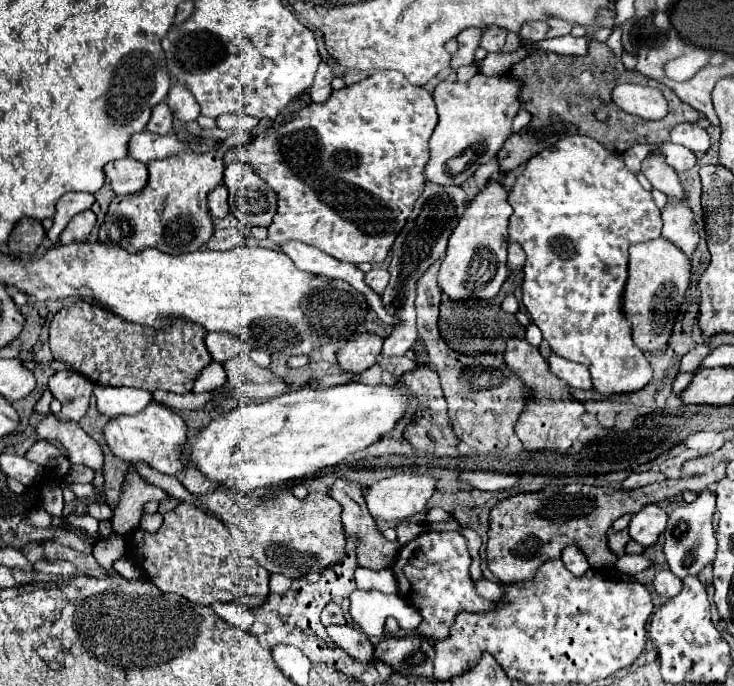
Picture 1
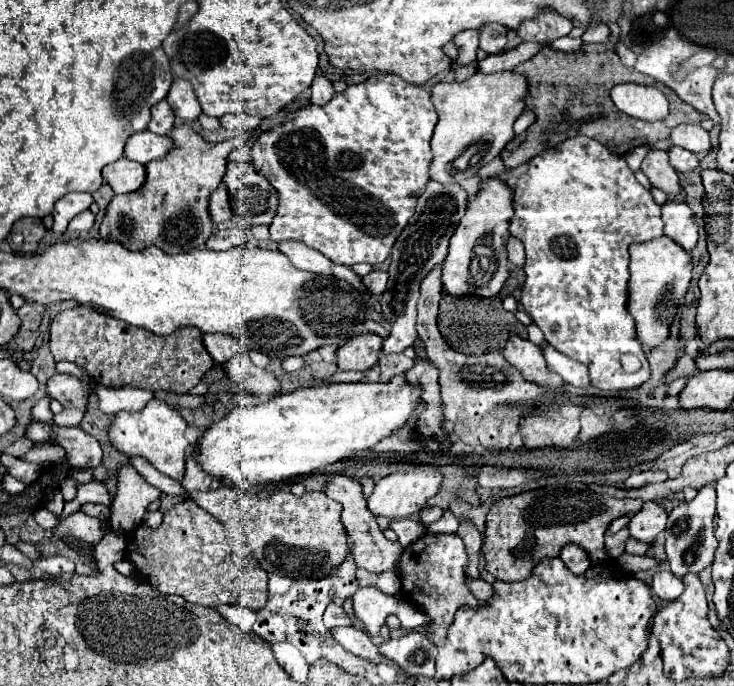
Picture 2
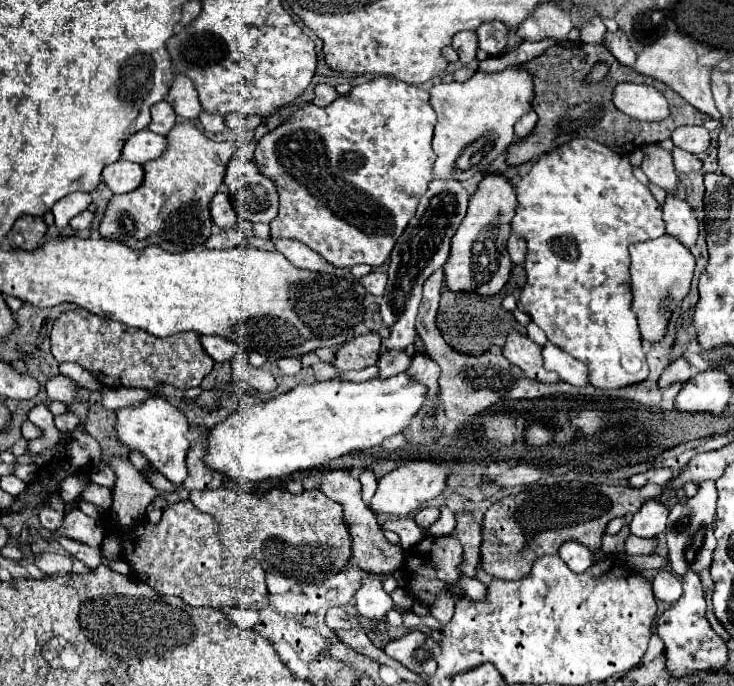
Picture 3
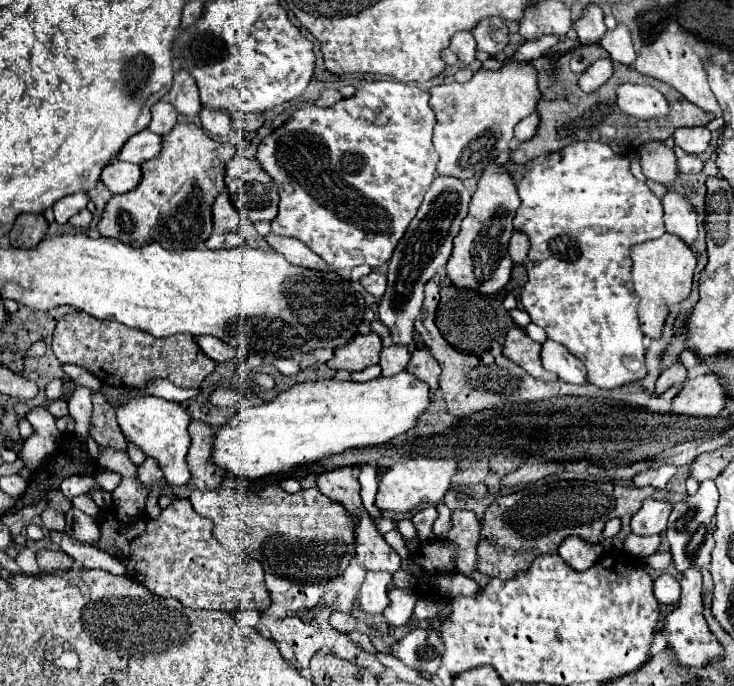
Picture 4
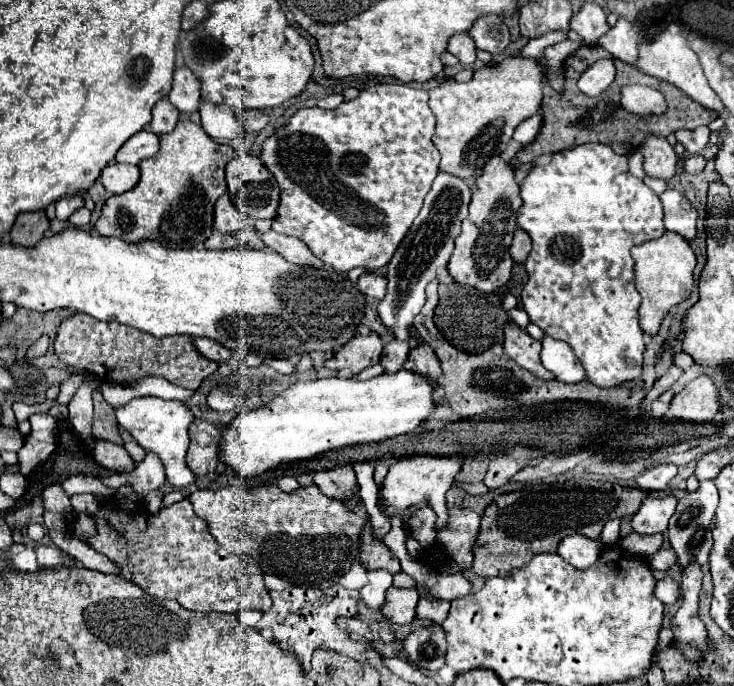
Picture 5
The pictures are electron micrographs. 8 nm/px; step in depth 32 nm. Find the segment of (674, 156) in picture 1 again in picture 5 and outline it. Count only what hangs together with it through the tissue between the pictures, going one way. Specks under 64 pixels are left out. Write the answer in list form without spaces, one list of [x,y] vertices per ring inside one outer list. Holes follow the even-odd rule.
[[[694,154],[684,160],[684,170],[690,174],[700,174],[704,170],[704,166],[706,166],[706,158],[700,154]]]

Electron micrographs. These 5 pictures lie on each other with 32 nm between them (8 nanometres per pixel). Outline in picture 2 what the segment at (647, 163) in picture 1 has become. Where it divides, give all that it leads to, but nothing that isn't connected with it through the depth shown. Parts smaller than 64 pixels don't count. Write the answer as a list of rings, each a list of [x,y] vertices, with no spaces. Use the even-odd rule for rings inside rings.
[[[650,148],[642,162],[642,172],[648,176],[652,186],[664,190],[668,196],[676,196],[680,192],[678,174],[668,162],[668,152]]]

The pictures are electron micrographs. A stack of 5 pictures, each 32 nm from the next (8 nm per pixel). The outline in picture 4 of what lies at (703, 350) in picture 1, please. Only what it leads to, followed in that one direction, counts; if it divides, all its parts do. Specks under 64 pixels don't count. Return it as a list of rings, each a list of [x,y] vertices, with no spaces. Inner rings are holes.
[[[682,364],[670,366],[670,368],[668,368],[666,372],[662,372],[660,378],[656,380],[656,390],[654,390],[654,394],[658,396],[658,394],[666,392],[670,386],[674,386],[676,382],[682,382],[684,378],[686,378],[686,368],[684,368]]]

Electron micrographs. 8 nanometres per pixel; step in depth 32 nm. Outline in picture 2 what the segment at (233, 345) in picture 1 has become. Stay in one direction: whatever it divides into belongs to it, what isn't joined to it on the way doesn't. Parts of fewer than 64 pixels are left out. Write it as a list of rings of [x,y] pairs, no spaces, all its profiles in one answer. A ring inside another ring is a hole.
[[[204,334],[202,342],[204,342],[208,354],[212,356],[212,360],[218,362],[218,364],[226,364],[234,354],[238,354],[242,350],[242,346],[238,344],[238,340],[232,340],[230,336]]]

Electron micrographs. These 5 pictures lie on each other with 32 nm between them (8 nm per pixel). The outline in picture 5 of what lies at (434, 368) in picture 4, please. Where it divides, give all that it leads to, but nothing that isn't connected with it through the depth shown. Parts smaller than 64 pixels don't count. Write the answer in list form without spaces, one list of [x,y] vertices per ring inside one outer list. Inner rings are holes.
[[[420,342],[416,348],[410,350],[408,360],[404,362],[404,368],[416,370],[416,372],[420,372],[424,376],[432,376],[432,378],[438,378],[440,372],[442,372],[434,350],[426,342]]]

